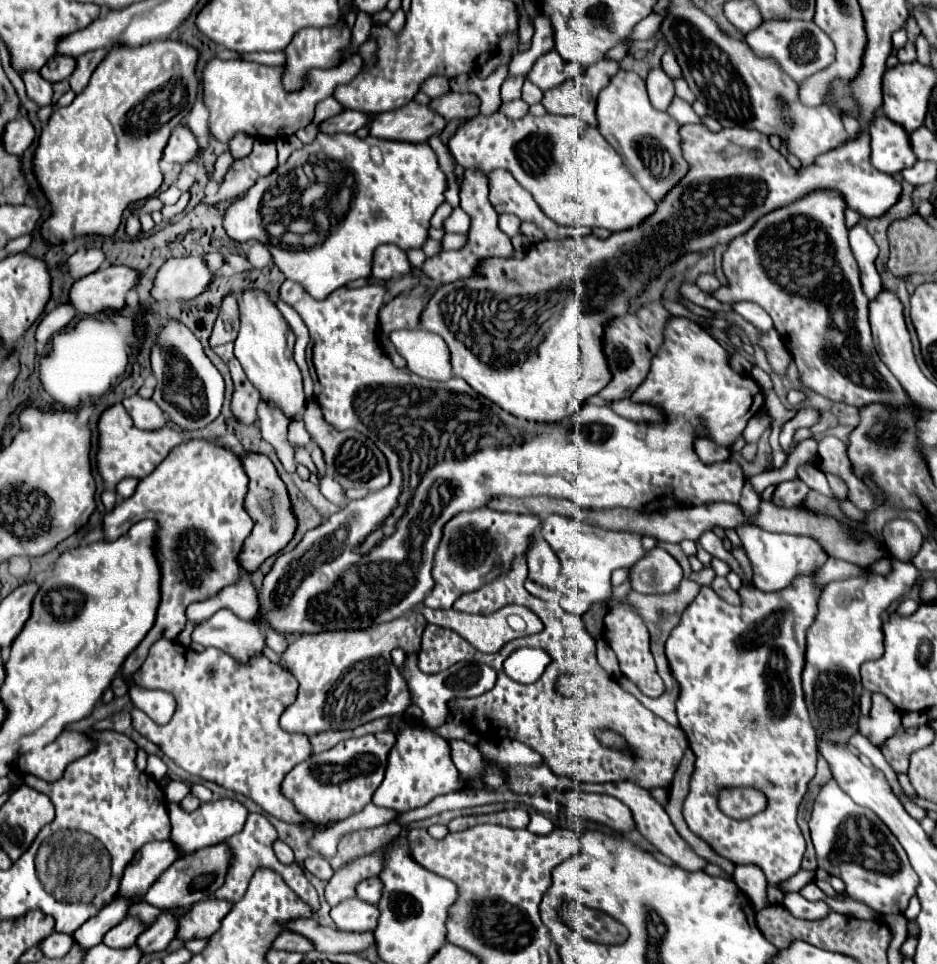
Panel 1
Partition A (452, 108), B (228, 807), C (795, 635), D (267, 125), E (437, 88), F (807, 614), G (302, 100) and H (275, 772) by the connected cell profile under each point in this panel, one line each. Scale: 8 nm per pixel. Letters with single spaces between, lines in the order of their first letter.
A
B
C F
D G
E
H

